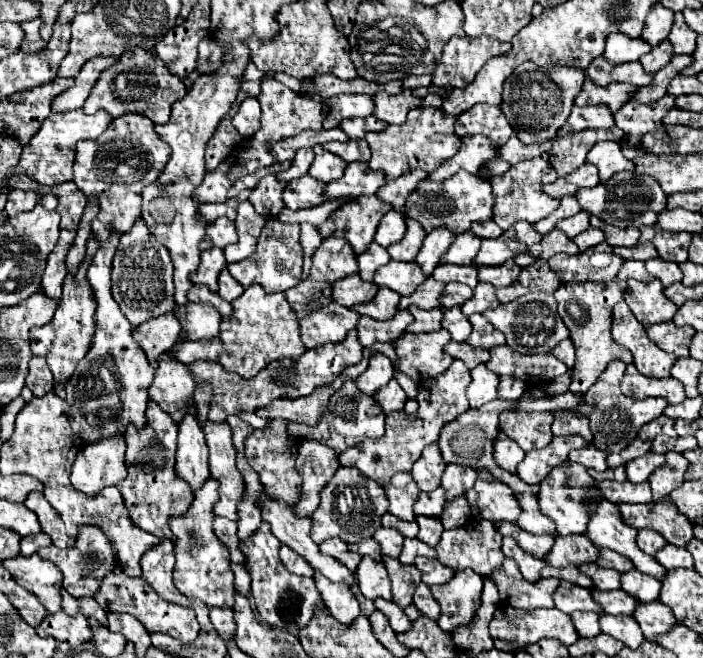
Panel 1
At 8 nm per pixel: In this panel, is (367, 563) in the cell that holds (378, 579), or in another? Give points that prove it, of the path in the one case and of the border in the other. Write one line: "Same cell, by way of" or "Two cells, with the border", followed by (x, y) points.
Same cell, by way of (371, 572)

